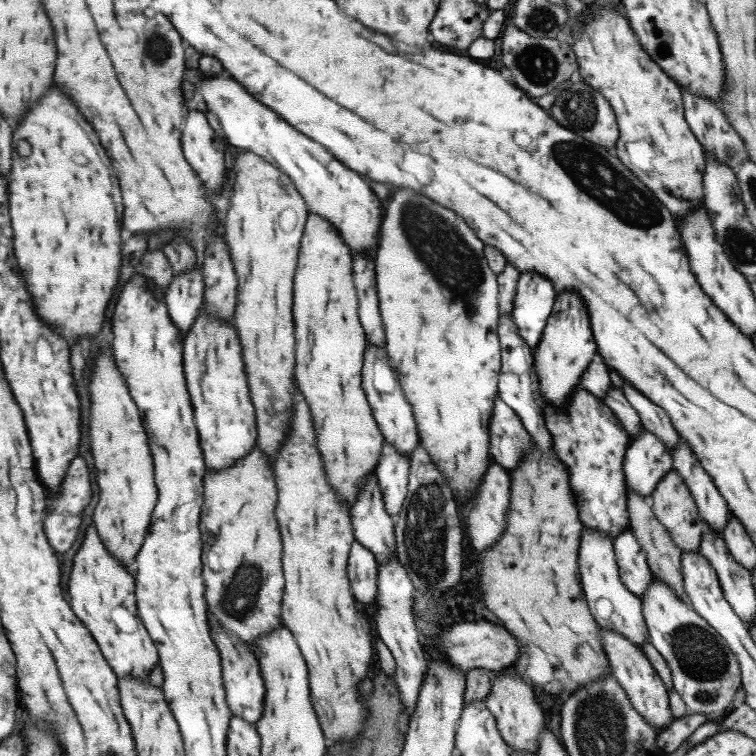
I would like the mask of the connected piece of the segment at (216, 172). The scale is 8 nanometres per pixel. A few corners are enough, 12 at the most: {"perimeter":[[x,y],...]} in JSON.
{"perimeter":[[189,109],[183,150],[206,188],[220,190],[225,144],[205,111]]}

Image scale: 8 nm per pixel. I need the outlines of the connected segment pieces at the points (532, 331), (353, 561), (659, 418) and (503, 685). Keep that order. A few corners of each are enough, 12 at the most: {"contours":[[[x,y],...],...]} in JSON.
{"contours":[[[521,273],[512,315],[542,342],[558,295],[543,273]],[[355,540],[348,573],[357,601],[378,598],[379,562]],[[622,380],[625,400],[643,428],[661,439],[665,451],[680,437],[665,411]],[[495,679],[486,698],[510,750],[539,751],[545,728],[535,687]]]}

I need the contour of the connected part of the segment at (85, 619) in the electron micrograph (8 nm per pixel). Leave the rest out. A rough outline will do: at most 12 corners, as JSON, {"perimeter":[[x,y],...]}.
{"perimeter":[[88,527],[70,604],[118,679],[161,660],[135,571]]}

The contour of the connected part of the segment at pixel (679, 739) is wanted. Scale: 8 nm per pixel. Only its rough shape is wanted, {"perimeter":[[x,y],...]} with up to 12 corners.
{"perimeter":[[689,713],[672,721],[655,738],[669,754],[699,726],[702,713]]}

